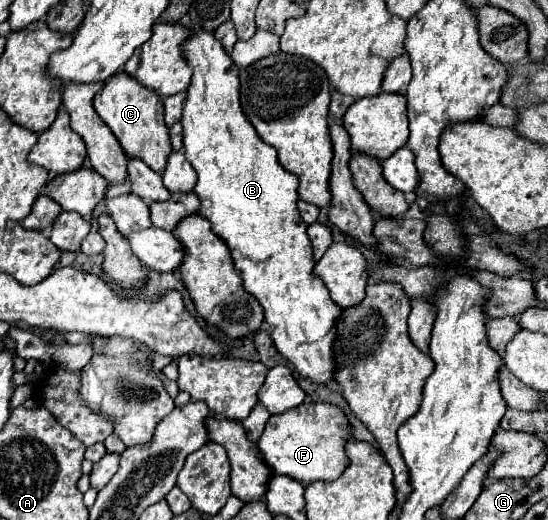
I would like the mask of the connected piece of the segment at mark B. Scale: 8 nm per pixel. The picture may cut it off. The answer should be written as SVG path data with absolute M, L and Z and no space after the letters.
M196 30L182 48L190 68L194 70L182 114L184 156L198 174L194 194L202 202L202 216L212 222L214 234L218 234L230 248L236 270L242 274L242 286L246 292L254 294L264 308L270 338L274 340L278 352L296 366L300 376L326 384L334 376L332 330L342 308L332 302L322 278L314 274L316 262L312 258L312 244L306 234L308 226L300 222L300 212L296 208L298 178L280 166L276 150L260 140L254 126L244 116L238 100L238 66L232 62L226 50L222 50L222 44L214 38L214 34Z

